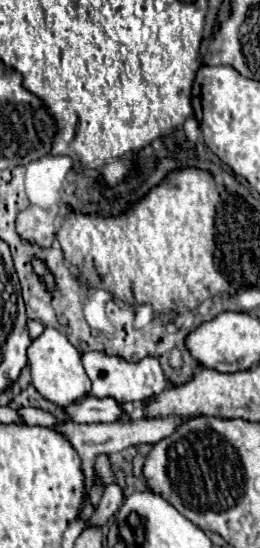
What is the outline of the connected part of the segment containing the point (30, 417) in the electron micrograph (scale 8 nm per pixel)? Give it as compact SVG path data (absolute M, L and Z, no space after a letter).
M22 407L18 409L22 421L26 425L42 425L42 427L52 427L56 431L62 431L62 435L72 443L72 447L78 451L78 455L82 457L82 469L86 479L86 487L92 485L92 477L94 476L94 459L98 455L112 455L116 451L122 451L130 445L154 445L158 441L162 441L164 437L170 437L184 421L190 421L194 417L176 417L176 415L168 415L168 417L146 417L146 413L142 409L134 409L130 417L126 417L124 421L116 421L116 423L98 423L98 425L78 425L78 423L58 423L50 413L34 409L34 407Z

